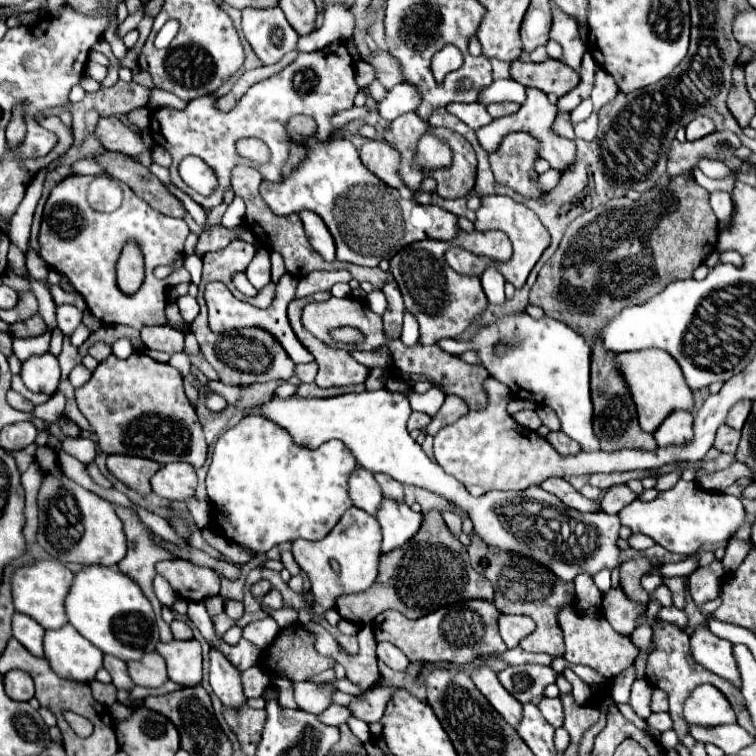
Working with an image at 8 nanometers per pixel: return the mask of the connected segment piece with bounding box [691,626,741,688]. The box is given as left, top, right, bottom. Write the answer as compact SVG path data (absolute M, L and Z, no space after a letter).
M699 626L697 632L691 636L693 658L699 664L703 664L707 670L731 682L735 688L741 688L739 668L735 664L735 656L731 656L731 646L733 644L729 640L715 636L703 626Z

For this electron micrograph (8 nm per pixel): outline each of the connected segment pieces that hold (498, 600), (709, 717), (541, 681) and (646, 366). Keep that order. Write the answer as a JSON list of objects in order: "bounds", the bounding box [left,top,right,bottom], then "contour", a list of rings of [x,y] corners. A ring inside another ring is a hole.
[{"bounds":[467,532,575,656],"contour":[[[475,532],[471,534],[471,544],[469,544],[467,552],[471,558],[471,566],[479,574],[489,578],[489,582],[493,584],[493,588],[495,588],[493,602],[499,608],[499,612],[503,612],[503,614],[527,614],[535,620],[537,630],[533,634],[529,634],[527,638],[523,638],[521,648],[525,652],[547,652],[551,656],[563,656],[565,644],[563,644],[563,634],[561,634],[561,628],[557,624],[555,612],[561,606],[571,604],[575,600],[573,582],[559,580],[549,568],[545,568],[537,560],[527,560],[527,556],[503,552],[501,548],[491,548]]]},{"bounds":[683,684,737,726],"contour":[[[703,684],[691,692],[691,696],[685,700],[683,716],[689,724],[697,726],[719,726],[737,722],[731,704],[711,684]]]},{"bounds":[499,664,557,704],"contour":[[[525,664],[525,666],[509,666],[501,670],[499,680],[503,688],[513,694],[521,704],[531,702],[531,698],[541,696],[545,686],[557,682],[557,672],[547,666],[539,664]]]},{"bounds":[615,350,693,432],"contour":[[[643,350],[643,352],[627,352],[615,358],[615,368],[625,378],[627,390],[637,408],[639,426],[645,432],[655,432],[659,424],[673,412],[673,410],[693,410],[693,392],[685,382],[685,376],[679,364],[669,356],[665,350]]]}]

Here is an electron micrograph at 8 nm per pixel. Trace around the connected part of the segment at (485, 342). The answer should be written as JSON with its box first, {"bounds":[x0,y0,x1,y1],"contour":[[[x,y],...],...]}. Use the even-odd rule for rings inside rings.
{"bounds":[439,312,599,452],"contour":[[[517,312],[517,314],[509,314],[503,318],[497,318],[493,324],[483,326],[471,340],[467,342],[459,342],[459,340],[441,340],[439,348],[449,352],[449,354],[461,354],[465,350],[475,350],[479,354],[481,364],[487,368],[489,376],[499,380],[501,384],[507,384],[507,388],[521,388],[529,394],[533,394],[535,402],[541,402],[545,406],[549,406],[561,420],[561,430],[573,438],[575,442],[581,444],[583,450],[593,452],[599,450],[599,440],[593,434],[593,404],[591,404],[591,392],[589,392],[589,364],[591,364],[591,344],[579,336],[575,330],[571,330],[567,324],[543,316],[539,320],[531,318],[527,312]],[[503,342],[507,344],[507,352],[503,356],[495,354],[495,346]]]}

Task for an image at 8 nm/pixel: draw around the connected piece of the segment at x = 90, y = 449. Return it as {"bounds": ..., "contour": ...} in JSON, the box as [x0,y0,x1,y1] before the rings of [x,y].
{"bounds":[63,438,95,464],"contour":[[[67,438],[63,440],[63,446],[83,464],[91,464],[95,460],[95,442],[91,438]]]}

